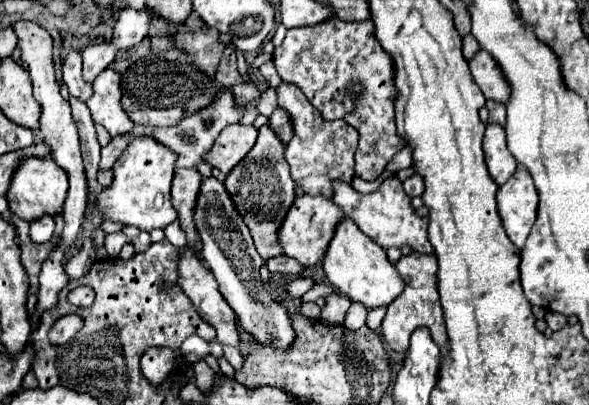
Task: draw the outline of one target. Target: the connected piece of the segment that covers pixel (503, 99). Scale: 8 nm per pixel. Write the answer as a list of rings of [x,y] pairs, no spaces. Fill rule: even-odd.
[[[479,50],[475,58],[469,62],[471,76],[475,78],[475,84],[481,88],[483,96],[487,100],[495,100],[501,104],[507,104],[511,98],[511,86],[505,80],[499,64],[495,64],[493,56],[485,50]]]

